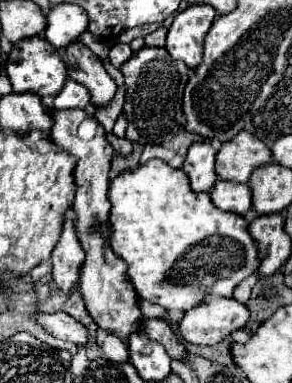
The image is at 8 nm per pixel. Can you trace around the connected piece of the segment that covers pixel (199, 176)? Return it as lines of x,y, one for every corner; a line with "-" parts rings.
196,142
188,150
182,170
188,174
194,192
210,192
210,188
216,184
214,158
216,150
210,146
210,142

